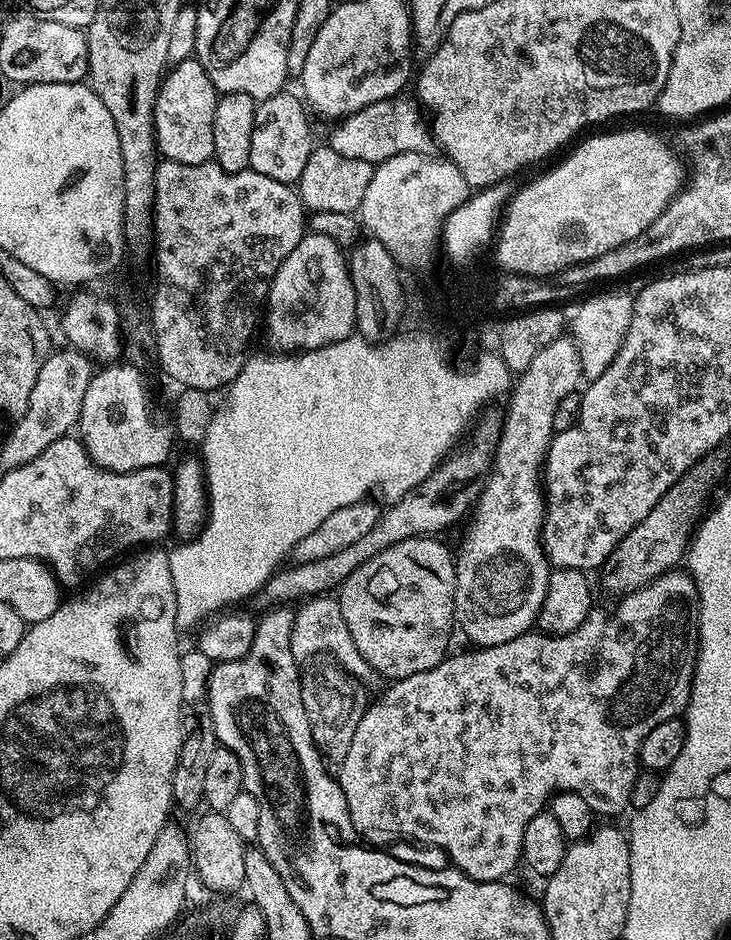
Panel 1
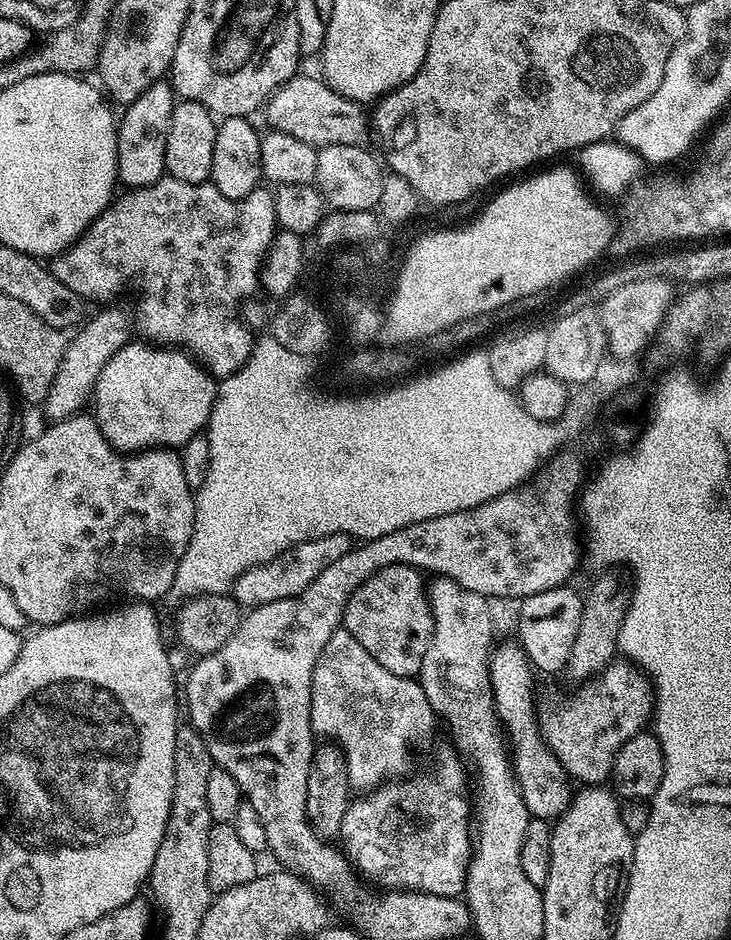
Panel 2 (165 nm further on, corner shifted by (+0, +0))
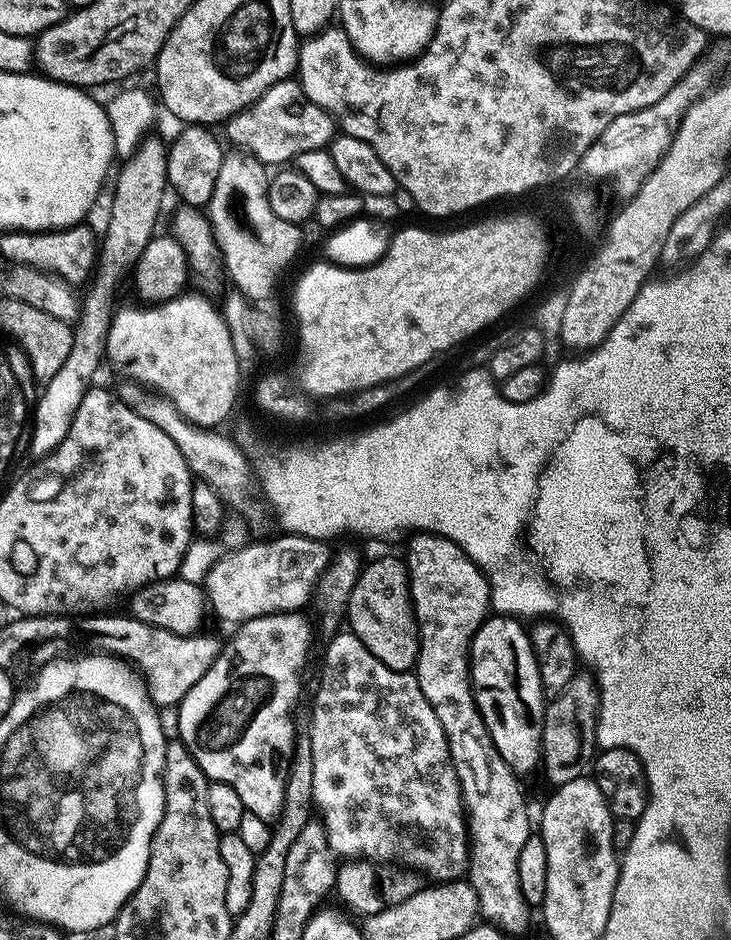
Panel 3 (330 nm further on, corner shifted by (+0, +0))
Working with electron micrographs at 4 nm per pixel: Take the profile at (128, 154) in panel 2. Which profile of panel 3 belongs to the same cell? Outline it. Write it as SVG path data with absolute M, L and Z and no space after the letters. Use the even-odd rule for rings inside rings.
M151 140L141 143L134 155L125 163L127 164L117 182L116 192L112 200L112 208L110 210L110 220L106 228L106 238L100 244L100 262L99 268L95 271L90 290L86 296L82 298L82 317L78 327L73 331L73 344L71 346L70 355L66 358L65 365L62 366L58 373L54 374L54 378L45 383L46 388L41 396L36 410L34 412L34 428L32 430L32 438L30 440L30 452L37 458L43 460L53 453L62 439L69 433L70 426L76 417L78 406L81 405L82 398L88 389L88 382L96 372L101 360L105 359L107 351L107 342L109 334L109 326L112 324L114 315L114 298L118 290L118 284L124 276L124 270L128 271L135 267L137 261L140 260L142 250L146 248L149 242L156 234L156 224L160 216L162 202L164 200L164 192L167 193L167 149L165 145L158 142L150 142Z

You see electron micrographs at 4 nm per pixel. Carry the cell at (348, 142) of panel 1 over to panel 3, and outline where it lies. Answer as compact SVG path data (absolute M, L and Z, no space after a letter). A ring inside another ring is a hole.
M292 78L266 89L250 107L231 116L226 128L232 146L258 158L265 166L284 166L295 161L298 154L306 154L306 150L328 148L334 135L332 115L305 100L299 83Z

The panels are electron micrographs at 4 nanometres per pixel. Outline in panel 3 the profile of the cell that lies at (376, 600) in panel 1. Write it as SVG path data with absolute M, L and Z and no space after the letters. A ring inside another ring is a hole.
M380 556L363 565L360 577L354 586L354 594L350 594L348 603L347 627L364 643L366 650L378 658L390 670L412 672L420 653L420 631L416 625L416 612L412 608L412 590L408 583L408 566L403 559L396 556Z

